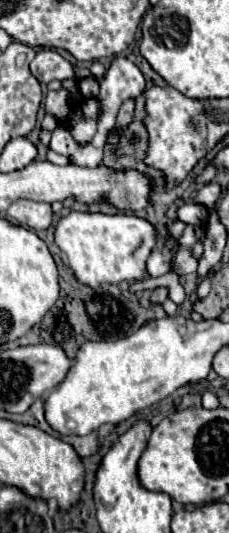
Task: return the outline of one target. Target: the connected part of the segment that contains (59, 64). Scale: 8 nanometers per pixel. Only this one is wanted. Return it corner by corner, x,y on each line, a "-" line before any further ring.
39,50
35,60
31,62
31,74
47,84
51,80
67,80
67,78
73,78
75,72
73,72
73,66
55,50

